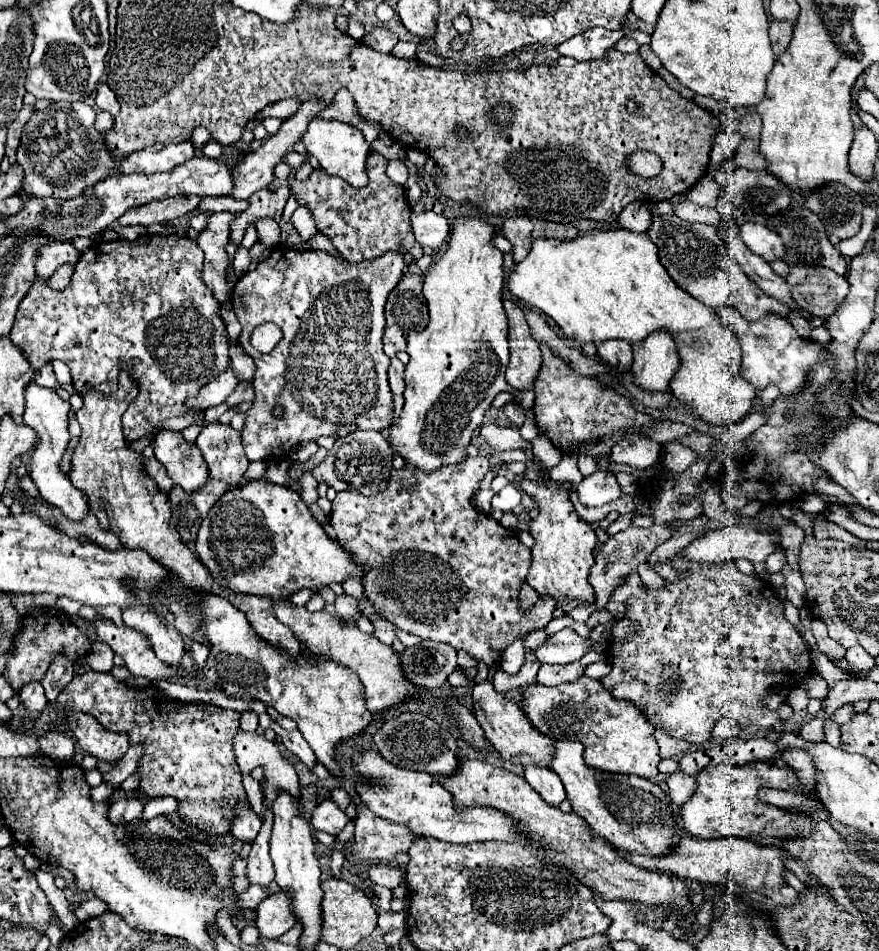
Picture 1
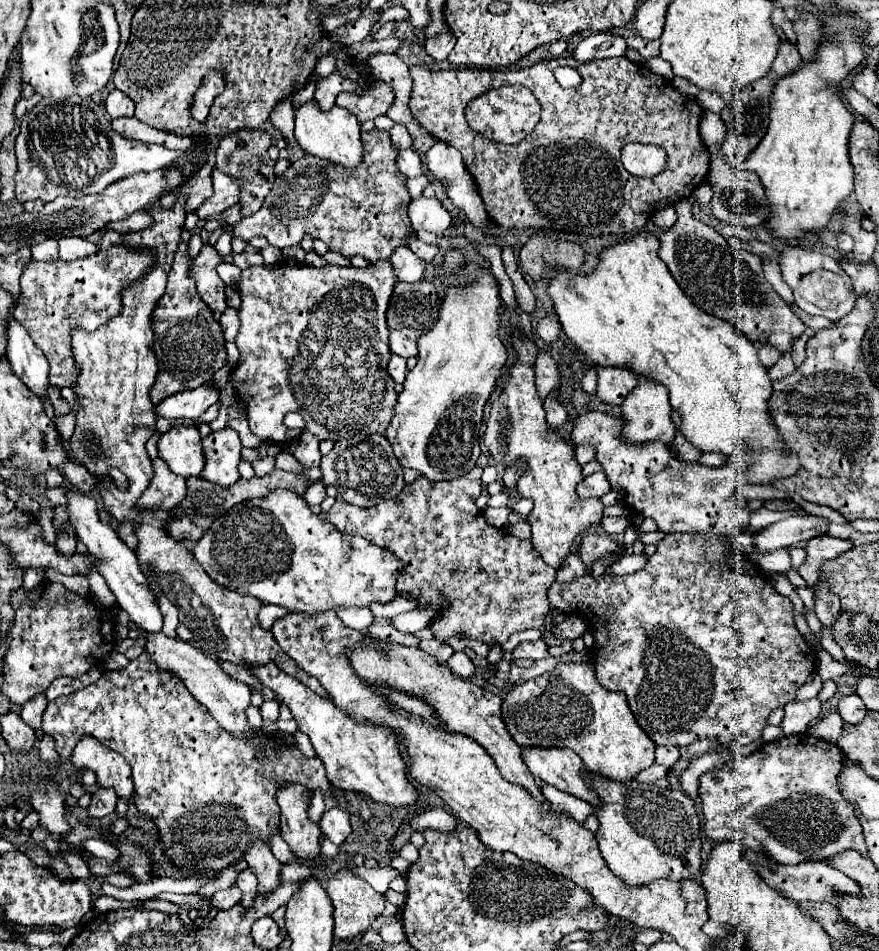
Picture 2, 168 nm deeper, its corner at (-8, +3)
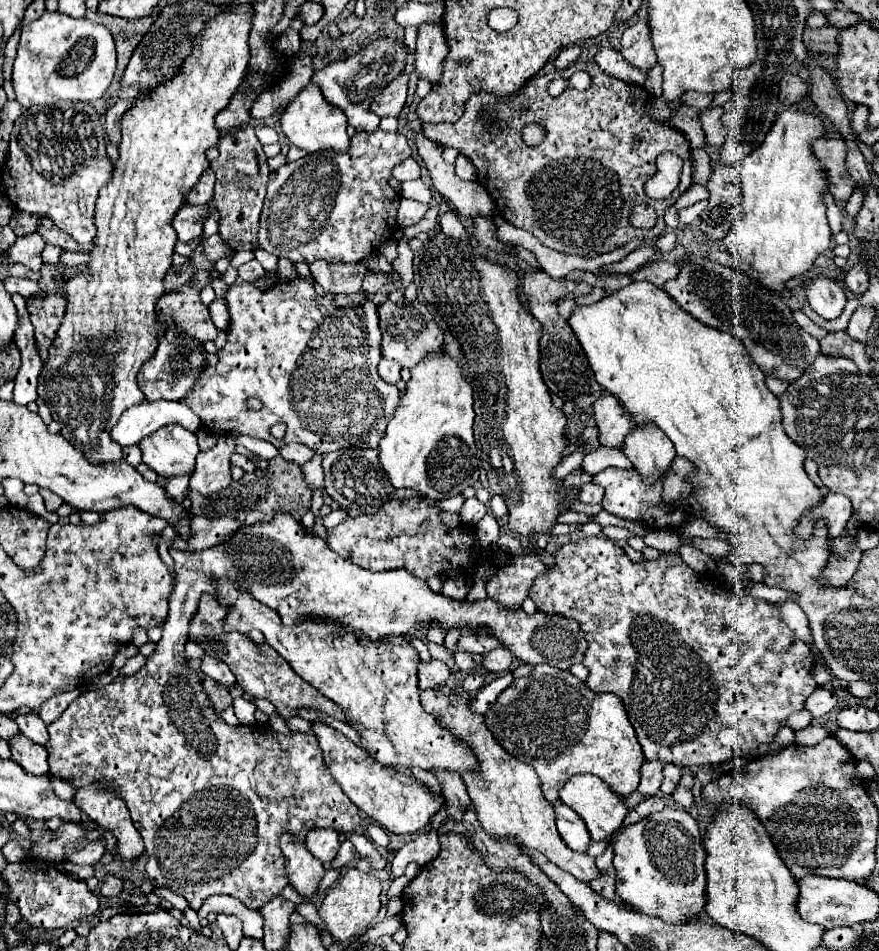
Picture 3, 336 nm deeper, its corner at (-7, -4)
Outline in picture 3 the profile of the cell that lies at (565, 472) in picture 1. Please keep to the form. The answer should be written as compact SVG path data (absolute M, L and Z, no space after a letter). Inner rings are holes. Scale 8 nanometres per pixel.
M600 446L598 450L592 450L590 454L584 456L584 464L582 468L590 474L598 474L600 470L608 468L608 466L616 466L616 468L632 468L632 462L624 456L622 450L608 450L604 446Z

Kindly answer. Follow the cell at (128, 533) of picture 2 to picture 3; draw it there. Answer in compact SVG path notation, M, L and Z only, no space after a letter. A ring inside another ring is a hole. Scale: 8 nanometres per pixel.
M194 516L192 518L192 536L190 536L190 540L186 542L180 536L176 536L172 546L178 548L178 550L206 550L206 548L214 548L214 546L226 542L240 526L242 526L242 522L238 522L236 518Z

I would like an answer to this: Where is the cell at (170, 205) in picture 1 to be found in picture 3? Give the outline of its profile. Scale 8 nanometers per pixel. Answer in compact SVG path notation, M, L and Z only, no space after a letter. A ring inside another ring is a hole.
M206 170L198 184L190 190L188 194L188 204L208 204L212 200L212 194L214 194L214 172L212 170Z

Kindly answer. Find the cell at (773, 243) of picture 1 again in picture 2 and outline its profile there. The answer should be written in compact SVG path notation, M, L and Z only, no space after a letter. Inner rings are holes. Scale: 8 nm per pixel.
M781 243L777 247L777 255L779 255L781 277L793 289L797 307L807 311L809 315L821 315L831 321L841 319L853 309L855 291L853 291L851 279L845 275L845 271L835 259L823 253L817 253L813 249L805 249L799 245L787 245L787 243Z

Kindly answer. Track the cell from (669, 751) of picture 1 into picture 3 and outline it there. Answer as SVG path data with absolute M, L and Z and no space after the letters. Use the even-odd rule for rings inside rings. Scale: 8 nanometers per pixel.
M644 762L642 772L640 772L640 784L638 792L648 798L654 796L662 784L662 762Z

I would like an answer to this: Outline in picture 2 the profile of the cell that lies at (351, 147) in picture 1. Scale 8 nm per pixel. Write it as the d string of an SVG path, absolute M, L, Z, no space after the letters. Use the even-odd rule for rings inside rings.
M307 103L295 113L295 137L299 145L321 159L337 163L345 169L355 169L363 161L363 141L361 141L361 123L353 113L341 107L333 107L331 111L323 113L315 103Z

